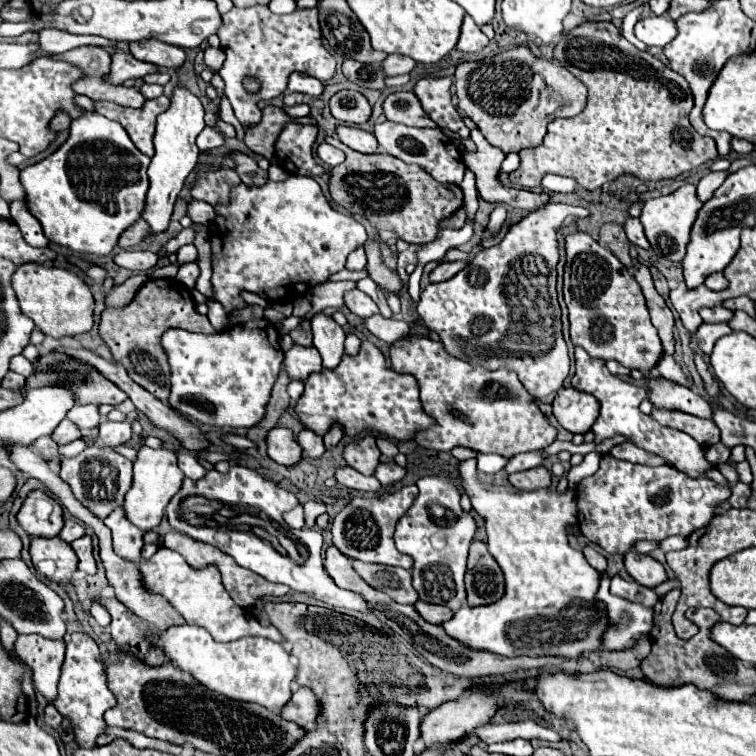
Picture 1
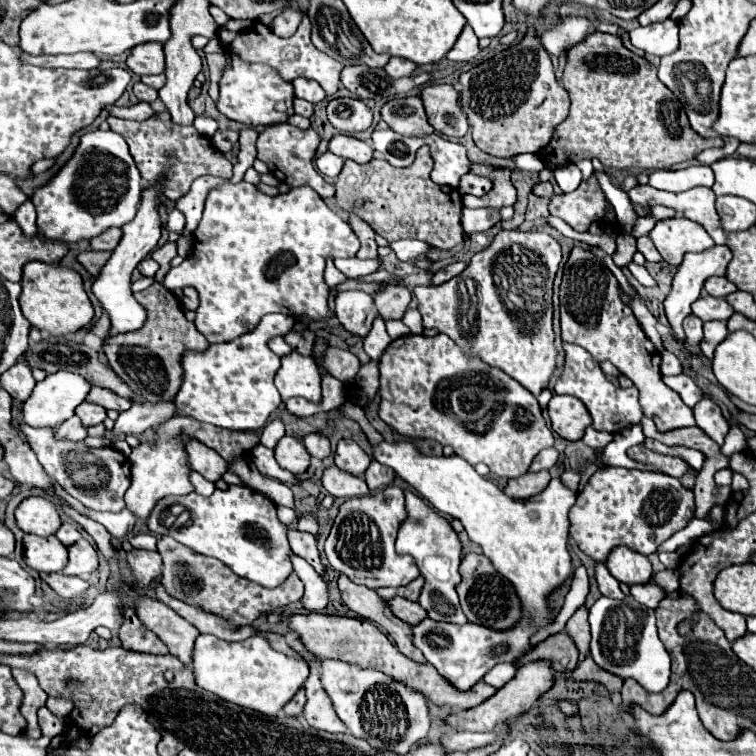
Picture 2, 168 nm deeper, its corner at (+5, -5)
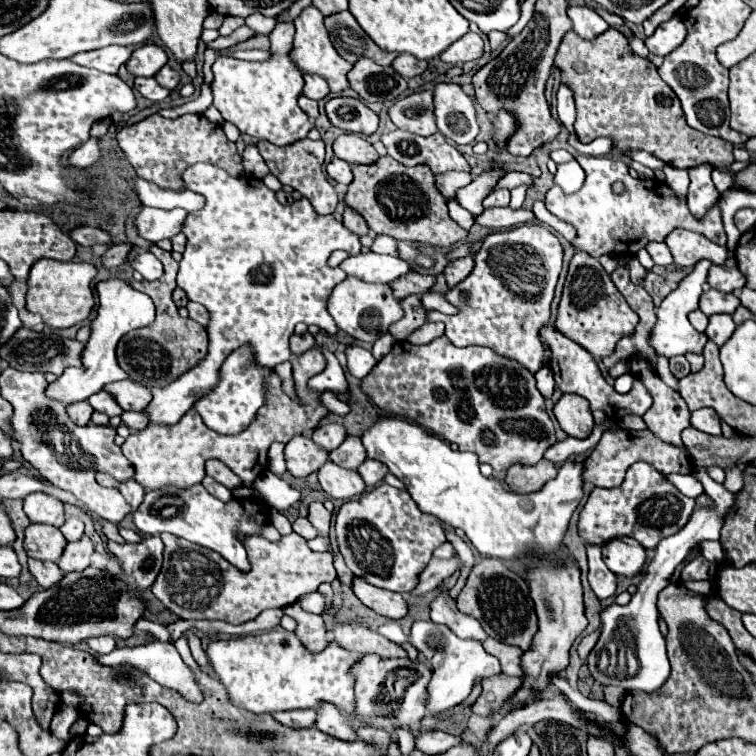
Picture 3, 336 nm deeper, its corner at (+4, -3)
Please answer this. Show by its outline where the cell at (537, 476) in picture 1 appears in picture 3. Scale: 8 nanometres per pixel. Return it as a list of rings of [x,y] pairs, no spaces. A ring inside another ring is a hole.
[[[541,460],[533,466],[523,466],[523,464],[515,464],[507,470],[505,482],[513,492],[519,494],[527,494],[527,492],[537,492],[545,486],[545,482],[549,482],[551,478],[555,478],[557,474],[557,466],[549,460]]]

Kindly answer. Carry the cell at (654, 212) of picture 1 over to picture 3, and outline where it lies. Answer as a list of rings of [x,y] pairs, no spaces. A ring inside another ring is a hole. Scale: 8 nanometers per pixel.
[[[683,228],[673,230],[665,242],[671,248],[675,264],[683,268],[693,268],[699,260],[709,260],[713,264],[723,266],[729,258],[733,258],[733,252],[727,250],[725,246],[719,246],[705,238],[703,234]]]

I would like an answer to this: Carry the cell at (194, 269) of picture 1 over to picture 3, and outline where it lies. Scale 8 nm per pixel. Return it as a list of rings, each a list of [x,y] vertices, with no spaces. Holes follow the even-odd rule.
[[[189,302],[187,304],[187,310],[189,310],[189,318],[199,322],[203,328],[207,328],[207,322],[209,322],[209,314],[207,314],[207,308],[197,304],[197,302]]]

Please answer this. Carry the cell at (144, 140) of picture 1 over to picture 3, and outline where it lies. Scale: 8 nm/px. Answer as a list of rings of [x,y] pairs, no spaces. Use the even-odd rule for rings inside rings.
[[[153,114],[133,126],[121,128],[117,132],[117,142],[119,142],[119,148],[125,152],[127,160],[131,162],[131,166],[135,168],[135,172],[145,180],[155,182],[161,188],[181,190],[183,182],[179,174],[195,162],[209,162],[209,164],[221,166],[231,176],[243,174],[241,156],[237,154],[235,142],[229,142],[221,126],[209,122],[203,114],[201,116],[185,114],[177,120],[167,120],[161,114]]]

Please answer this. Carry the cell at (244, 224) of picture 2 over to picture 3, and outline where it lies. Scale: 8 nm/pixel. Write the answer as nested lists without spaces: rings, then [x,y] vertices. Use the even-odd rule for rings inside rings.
[[[199,162],[195,166],[189,166],[181,174],[181,180],[185,190],[205,196],[205,206],[197,212],[189,212],[181,226],[181,232],[187,236],[187,246],[179,264],[177,286],[185,290],[189,300],[203,304],[211,314],[211,322],[207,328],[209,354],[207,358],[203,358],[203,362],[199,362],[199,366],[193,366],[191,370],[187,370],[187,374],[171,382],[171,386],[151,390],[153,400],[147,406],[147,414],[149,422],[159,424],[179,422],[181,416],[189,412],[199,398],[203,398],[203,394],[211,392],[215,388],[215,382],[219,382],[219,366],[225,362],[227,354],[231,354],[239,346],[249,346],[259,366],[273,368],[275,364],[289,360],[291,356],[289,336],[293,334],[297,322],[315,324],[327,334],[335,336],[339,328],[335,326],[335,320],[327,314],[327,298],[331,290],[341,280],[345,280],[347,274],[343,270],[331,268],[327,260],[333,250],[347,250],[349,254],[361,252],[359,236],[349,232],[331,214],[329,216],[317,214],[311,202],[307,202],[305,198],[293,202],[291,206],[283,206],[275,198],[275,192],[269,190],[259,178],[251,176],[235,178],[219,166]]]

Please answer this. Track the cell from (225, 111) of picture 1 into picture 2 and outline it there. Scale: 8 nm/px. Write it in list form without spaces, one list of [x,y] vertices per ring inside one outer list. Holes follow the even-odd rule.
[[[206,54],[208,60],[208,68],[210,68],[210,80],[208,94],[212,100],[218,100],[219,97],[219,82],[226,68],[226,56],[220,54]]]

